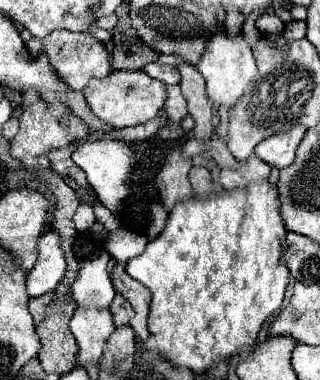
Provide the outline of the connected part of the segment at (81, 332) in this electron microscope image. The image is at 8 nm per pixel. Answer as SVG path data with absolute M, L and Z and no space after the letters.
M78 308L70 320L70 330L78 342L78 364L98 362L106 338L116 330L108 308Z

